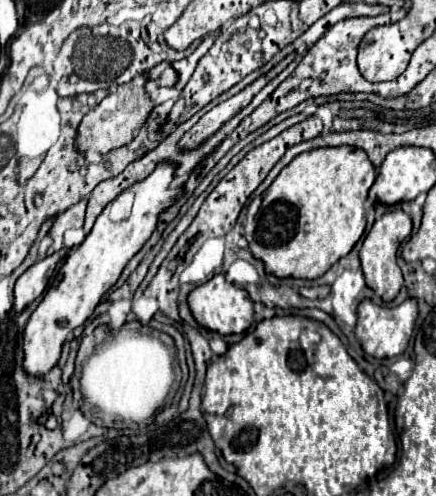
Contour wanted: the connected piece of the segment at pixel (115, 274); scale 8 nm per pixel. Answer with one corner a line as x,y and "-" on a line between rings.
161,162
151,176
119,194
95,220
89,236
67,256
65,264
57,272
53,284
47,288
43,300
25,326
25,372
33,376
43,376
57,364
67,334
81,326
93,314
103,294
119,280
127,262
145,246
145,242
157,228
159,214
171,208
183,194
181,186
171,186
175,180
175,168
177,164

